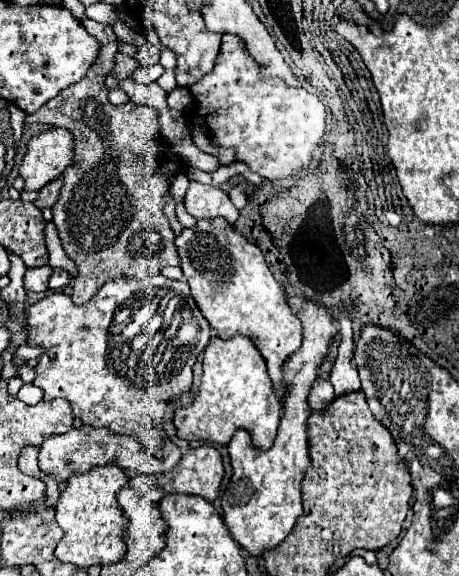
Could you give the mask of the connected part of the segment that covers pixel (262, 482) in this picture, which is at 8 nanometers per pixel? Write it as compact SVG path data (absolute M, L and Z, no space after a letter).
M282 280L282 286L288 294L288 304L298 314L304 324L304 342L302 346L286 360L284 380L290 384L288 394L284 398L284 418L278 428L278 436L270 450L258 452L250 446L250 434L246 430L238 430L228 444L228 454L232 462L232 478L228 490L222 496L222 512L224 524L230 536L254 558L264 556L264 552L274 550L294 528L298 516L302 514L302 474L310 466L308 456L308 438L306 438L306 418L310 416L310 406L306 404L306 396L310 392L312 382L318 376L318 368L326 358L330 348L330 338L336 334L336 326L332 324L332 316L322 310L322 304L314 306L314 302L304 302L302 294L292 292L290 284Z

